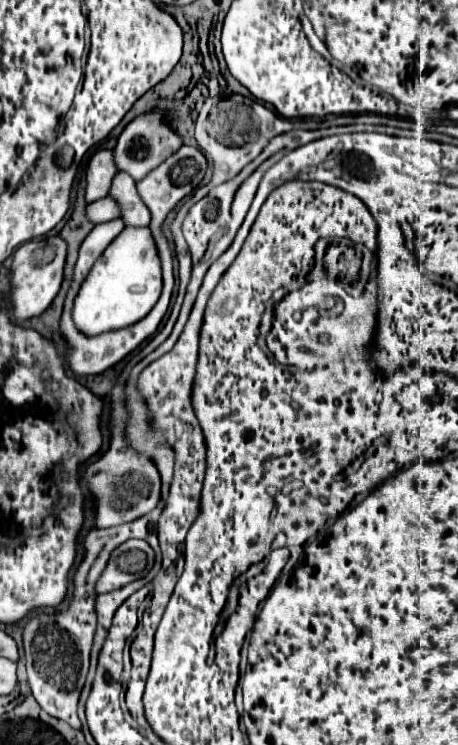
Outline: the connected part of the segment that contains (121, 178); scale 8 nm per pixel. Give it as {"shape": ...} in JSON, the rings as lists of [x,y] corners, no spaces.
{"shape":[[[126,172],[116,174],[112,188],[110,188],[110,196],[122,206],[122,220],[126,222],[126,226],[148,226],[150,224],[150,218],[152,218],[150,210],[142,202],[136,190],[136,182],[134,178],[130,178],[130,174]]]}

